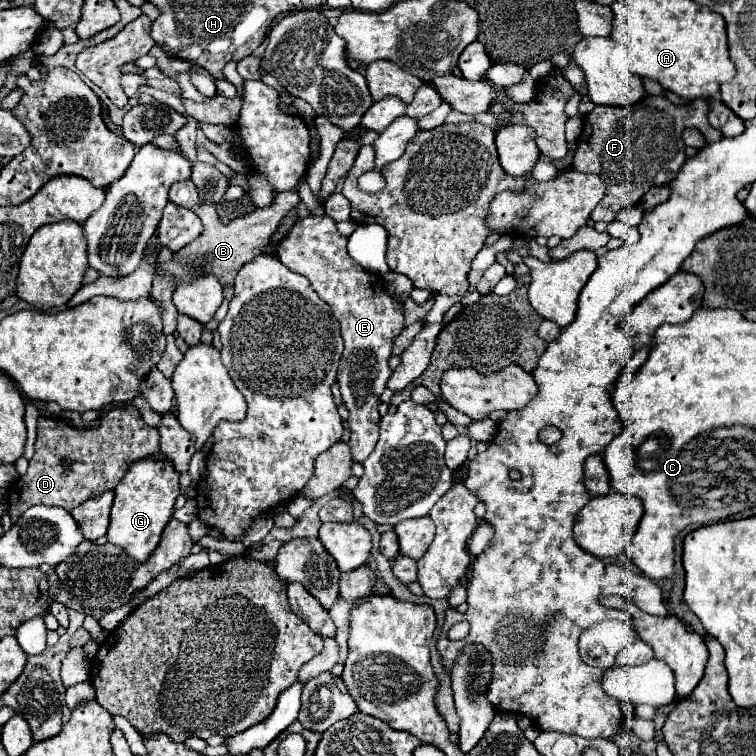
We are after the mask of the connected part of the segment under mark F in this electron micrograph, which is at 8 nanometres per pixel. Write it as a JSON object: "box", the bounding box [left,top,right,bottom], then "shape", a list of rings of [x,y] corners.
{"box":[573,95,721,221],"shape":[[[649,95],[643,99],[643,103],[637,103],[633,107],[595,107],[583,123],[583,133],[581,141],[577,141],[577,149],[573,155],[573,169],[583,171],[583,173],[597,173],[607,185],[607,193],[603,201],[593,209],[591,221],[613,221],[625,207],[637,205],[641,197],[651,189],[651,187],[661,187],[671,183],[679,169],[685,163],[685,143],[681,139],[681,133],[685,127],[697,127],[707,135],[707,141],[717,141],[721,139],[721,131],[713,129],[707,121],[707,101],[705,99],[695,99],[689,105],[673,105],[665,97],[655,97]]]}

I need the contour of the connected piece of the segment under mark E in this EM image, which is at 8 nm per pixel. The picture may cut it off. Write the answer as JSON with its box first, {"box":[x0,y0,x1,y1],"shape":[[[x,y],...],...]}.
{"box":[279,215,405,463],"shape":[[[309,215],[299,219],[291,233],[281,241],[279,261],[291,271],[309,279],[313,291],[331,307],[341,325],[345,349],[339,361],[337,383],[342,401],[349,409],[349,447],[353,459],[363,463],[377,443],[381,419],[377,407],[381,403],[379,397],[385,389],[385,383],[393,373],[387,363],[391,357],[393,341],[405,329],[403,305],[389,295],[381,275],[365,271],[355,259],[349,257],[347,237],[339,235],[335,221],[327,215]]]}

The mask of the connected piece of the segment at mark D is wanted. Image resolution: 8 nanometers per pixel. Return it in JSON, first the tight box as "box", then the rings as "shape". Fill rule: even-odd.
{"box":[7,405,159,523],"shape":[[[115,405],[107,409],[101,413],[97,423],[87,429],[75,429],[59,417],[41,415],[37,421],[35,455],[29,461],[29,469],[7,491],[11,521],[17,523],[21,513],[33,505],[65,507],[71,511],[83,501],[111,491],[133,461],[157,451],[159,431],[149,427],[133,405]],[[63,461],[69,461],[69,465]]]}

